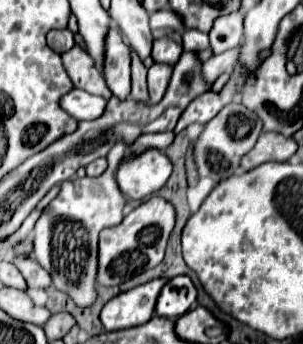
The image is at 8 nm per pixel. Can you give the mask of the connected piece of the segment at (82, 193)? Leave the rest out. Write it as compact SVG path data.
M115 145L107 155L109 167L99 177L77 177L61 185L57 197L43 209L33 229L33 255L53 277L53 285L65 291L79 307L89 307L95 301L97 273L97 237L105 227L119 225L123 219L125 199L117 187L115 171L125 157L125 147Z

